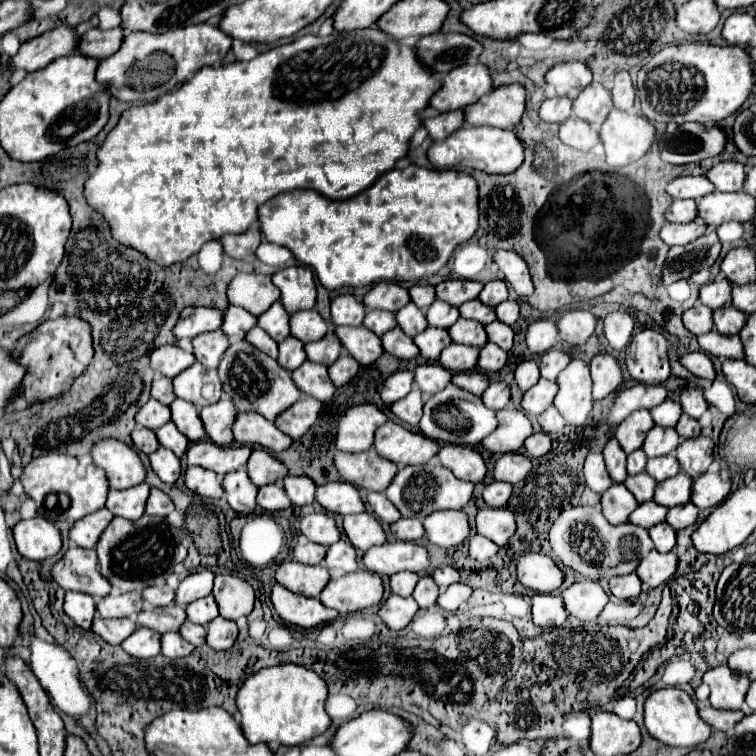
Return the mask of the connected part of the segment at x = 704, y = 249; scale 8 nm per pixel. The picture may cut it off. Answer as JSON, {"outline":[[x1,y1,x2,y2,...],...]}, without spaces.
{"outline":[[705,234,687,246,669,248,665,266,663,266,663,286,689,278,701,268,711,268,719,258,721,242,717,234]]}

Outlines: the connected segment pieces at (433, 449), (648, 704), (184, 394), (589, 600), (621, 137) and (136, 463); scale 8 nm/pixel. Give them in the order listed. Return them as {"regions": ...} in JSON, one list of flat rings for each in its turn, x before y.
{"regions":[[[385,422,375,432,375,450,379,456,395,462,395,464,427,464,437,452,439,444,421,436,419,432,411,432,395,422]],[[661,688,661,690,651,692,645,700,643,720,645,720,647,732,667,746,695,748,711,736,709,726,697,716,697,706,695,706,693,698,679,688]],[[195,362,191,368,173,378,173,392,177,398,203,408,214,401,214,388,209,377,218,377,217,370,206,369]],[[591,580,575,582,573,586,561,592,561,598,567,614,579,620,595,620,609,600,605,590]],[[611,110,599,128,599,138,605,146,607,164,621,168,639,160,651,148,655,128,643,116]],[[99,440,91,456,93,464,105,470,109,486,115,490,125,490,145,480,145,466,139,454,131,446,121,444,121,440]]]}

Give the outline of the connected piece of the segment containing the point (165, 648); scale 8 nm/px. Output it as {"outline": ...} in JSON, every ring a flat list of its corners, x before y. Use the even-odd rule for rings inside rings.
{"outline":[[167,632,161,636,161,654,165,658,183,658,189,652,193,652,193,646,185,640,181,640,181,636,177,636,177,632]]}

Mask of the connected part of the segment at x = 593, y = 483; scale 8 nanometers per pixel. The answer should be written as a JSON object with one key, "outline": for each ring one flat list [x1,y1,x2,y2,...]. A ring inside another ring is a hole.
{"outline":[[591,452,585,458,583,474,585,474,587,486,591,490,595,490,597,494,605,492,605,488,609,488,613,484,613,480,609,480,609,474,605,472,605,462,603,462,603,456,599,452]]}

